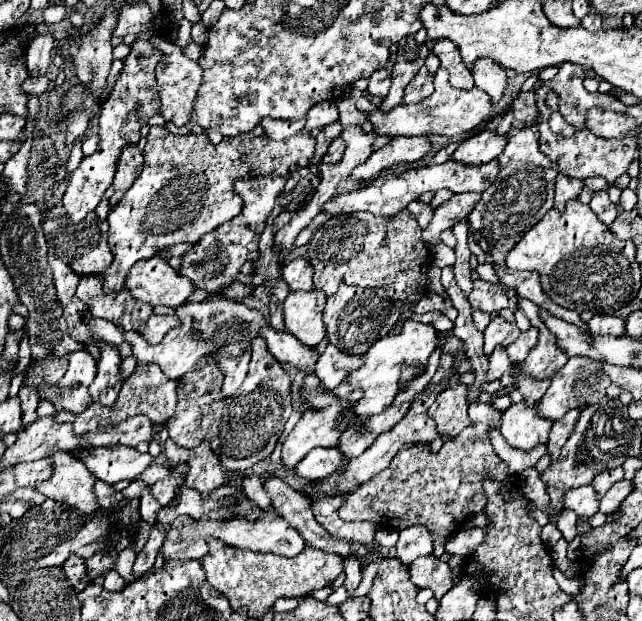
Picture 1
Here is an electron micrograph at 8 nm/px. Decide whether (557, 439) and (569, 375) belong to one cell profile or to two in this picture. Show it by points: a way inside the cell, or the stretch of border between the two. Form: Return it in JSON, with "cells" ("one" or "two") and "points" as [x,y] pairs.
{"cells":"two","points":[[554,422],[558,421],[559,419],[562,419],[565,416],[565,413],[568,413],[569,411],[571,411],[571,409],[582,408]]}

